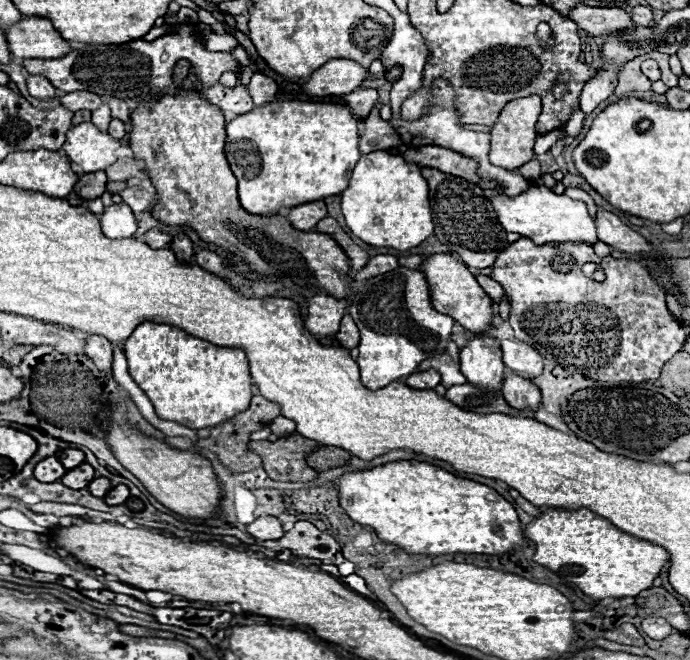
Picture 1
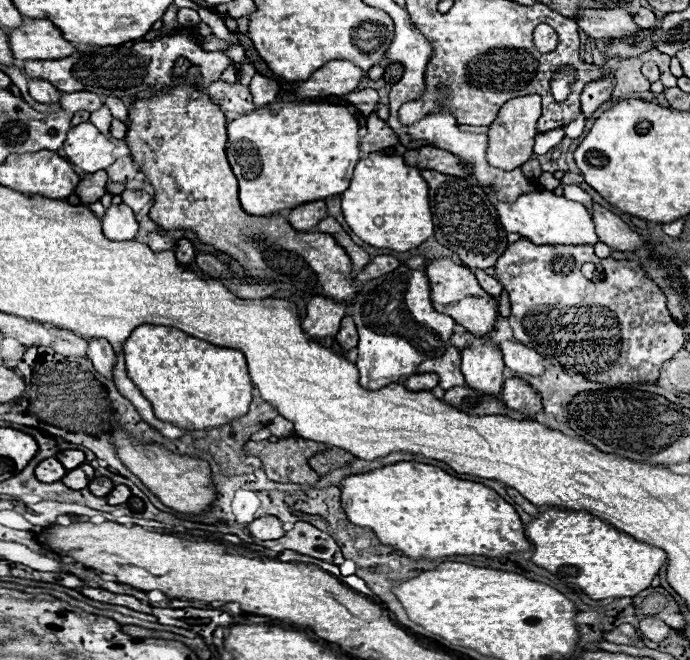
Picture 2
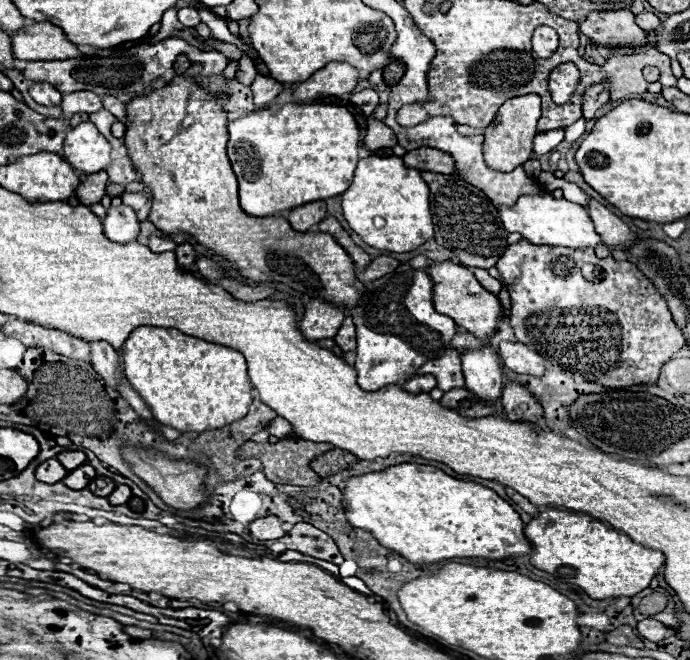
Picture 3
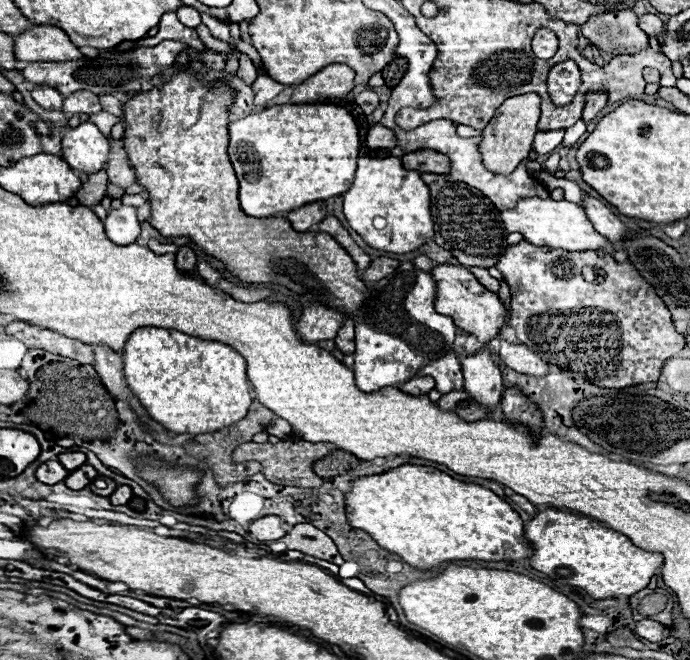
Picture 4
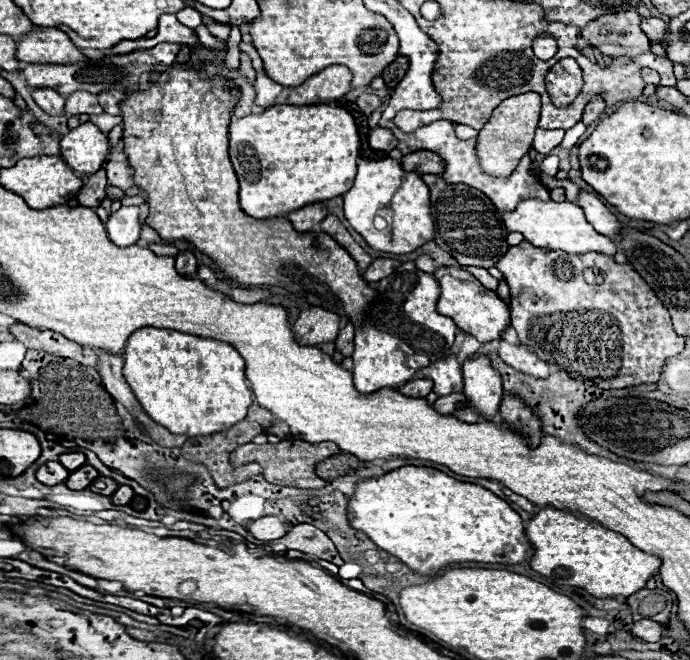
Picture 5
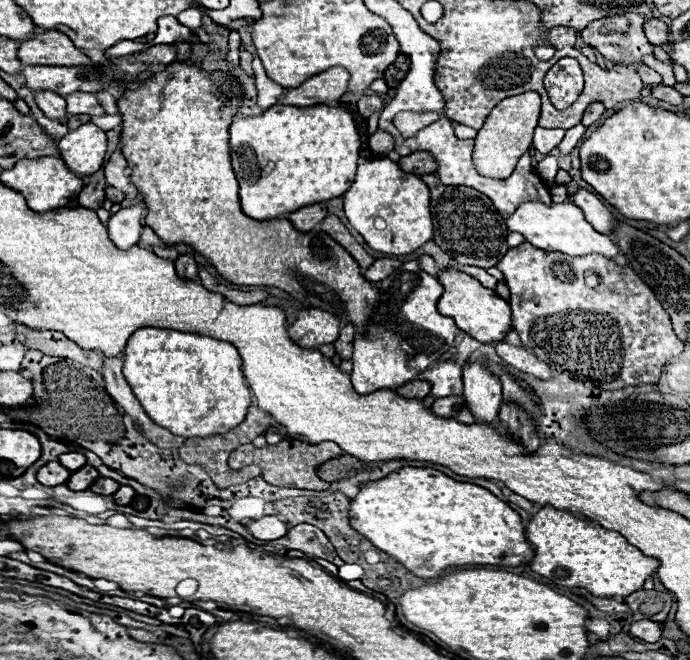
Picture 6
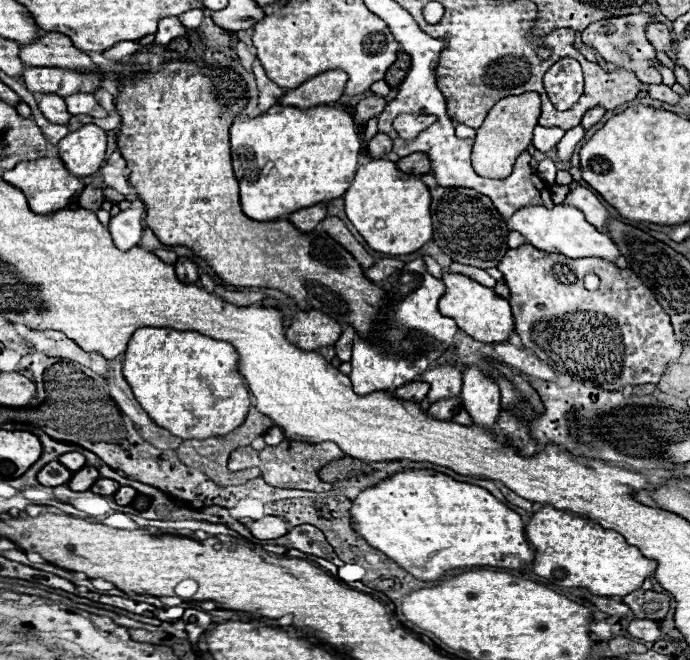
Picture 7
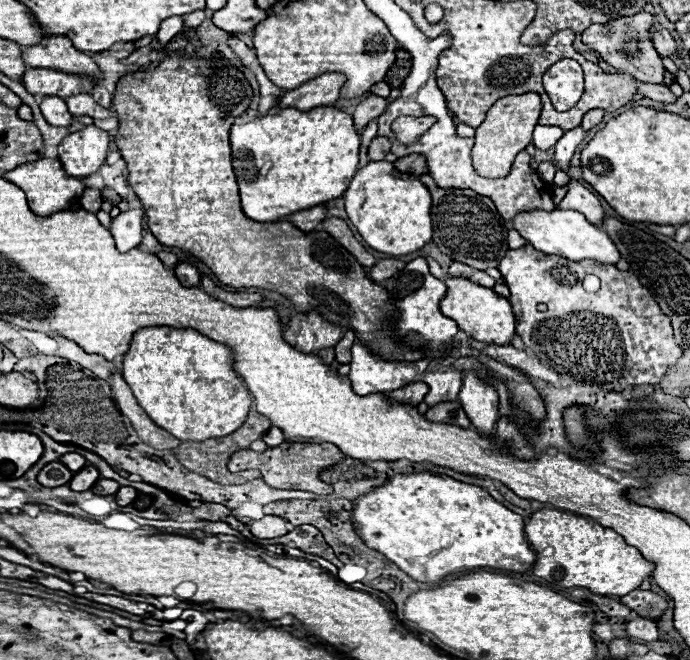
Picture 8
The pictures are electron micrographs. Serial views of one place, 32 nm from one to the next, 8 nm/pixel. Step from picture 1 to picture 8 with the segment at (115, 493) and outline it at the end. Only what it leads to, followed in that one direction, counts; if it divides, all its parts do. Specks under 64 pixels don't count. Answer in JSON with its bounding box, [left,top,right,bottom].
[116,486,136,506]

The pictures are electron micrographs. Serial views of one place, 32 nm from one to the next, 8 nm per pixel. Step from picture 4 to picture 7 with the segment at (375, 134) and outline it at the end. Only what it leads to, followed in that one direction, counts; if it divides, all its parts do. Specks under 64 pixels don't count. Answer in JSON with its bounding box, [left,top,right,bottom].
[368,132,392,158]

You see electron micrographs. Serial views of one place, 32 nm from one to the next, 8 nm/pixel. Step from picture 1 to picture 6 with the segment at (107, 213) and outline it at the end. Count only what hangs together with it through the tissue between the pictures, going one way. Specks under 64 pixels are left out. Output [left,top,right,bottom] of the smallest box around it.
[106,206,142,250]

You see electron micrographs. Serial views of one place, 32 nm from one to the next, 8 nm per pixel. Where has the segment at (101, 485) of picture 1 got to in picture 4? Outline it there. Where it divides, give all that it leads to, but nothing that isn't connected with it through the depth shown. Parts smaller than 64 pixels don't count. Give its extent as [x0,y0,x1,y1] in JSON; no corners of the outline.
[88,476,116,496]

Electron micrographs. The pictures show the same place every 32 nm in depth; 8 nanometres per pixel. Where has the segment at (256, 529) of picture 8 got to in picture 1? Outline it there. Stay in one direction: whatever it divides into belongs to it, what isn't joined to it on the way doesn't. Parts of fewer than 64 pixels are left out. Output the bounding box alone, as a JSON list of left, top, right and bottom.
[246,516,284,540]

